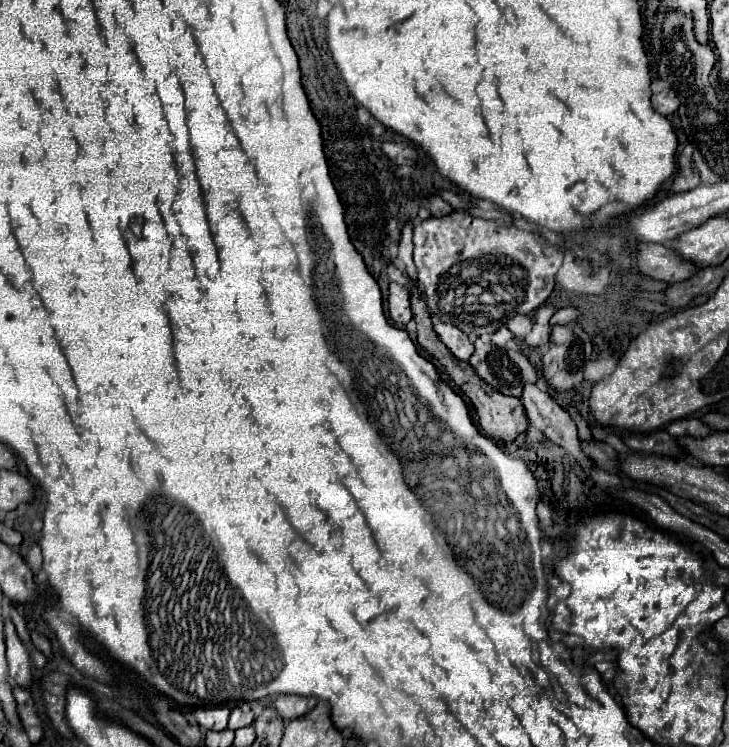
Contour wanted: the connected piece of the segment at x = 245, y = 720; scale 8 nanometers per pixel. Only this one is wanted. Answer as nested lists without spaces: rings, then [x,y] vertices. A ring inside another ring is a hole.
[[[240,706],[232,710],[230,714],[230,720],[228,720],[228,728],[230,730],[238,730],[242,726],[250,726],[254,720],[254,712],[252,710],[242,710]]]

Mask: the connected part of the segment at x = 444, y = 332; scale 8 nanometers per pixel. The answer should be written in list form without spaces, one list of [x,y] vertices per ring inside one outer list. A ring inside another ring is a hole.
[[[436,322],[434,330],[440,336],[440,340],[446,344],[446,348],[452,352],[454,358],[468,360],[468,356],[472,356],[472,342],[460,328],[456,328],[454,324]]]

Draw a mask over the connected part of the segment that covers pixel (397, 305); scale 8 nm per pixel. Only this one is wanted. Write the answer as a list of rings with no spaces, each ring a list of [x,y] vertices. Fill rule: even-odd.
[[[392,282],[388,290],[388,314],[394,324],[406,326],[412,320],[412,308],[410,308],[410,290]]]

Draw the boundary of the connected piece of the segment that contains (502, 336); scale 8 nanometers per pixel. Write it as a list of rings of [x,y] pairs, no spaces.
[[[500,326],[492,336],[490,336],[490,340],[496,344],[496,346],[506,346],[506,342],[508,340],[512,340],[514,336],[510,334],[510,330],[506,328],[506,326]]]

